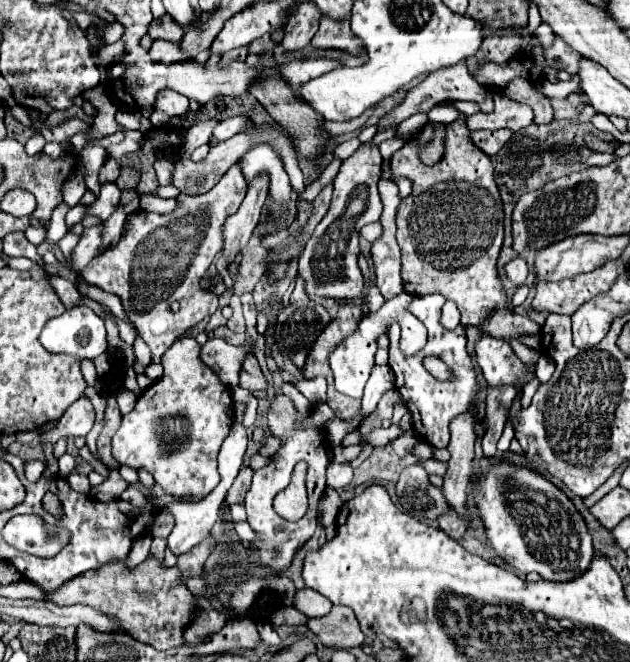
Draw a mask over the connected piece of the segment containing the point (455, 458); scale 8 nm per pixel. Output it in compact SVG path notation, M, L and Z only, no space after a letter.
M465 412L451 420L451 440L447 450L451 452L451 460L447 462L447 474L443 484L443 494L449 506L465 516L465 502L469 496L469 480L473 474L473 446L475 446L475 416L473 412Z

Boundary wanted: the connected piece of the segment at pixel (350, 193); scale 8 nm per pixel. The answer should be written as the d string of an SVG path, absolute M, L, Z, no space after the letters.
M373 142L361 144L347 160L343 160L341 170L333 182L335 192L331 206L323 220L313 230L299 256L299 276L305 280L305 292L309 296L325 298L355 298L369 304L371 312L377 312L385 298L375 284L365 290L365 276L359 268L359 228L369 222L377 222L381 216L381 198L377 192L377 182L381 178L383 158Z

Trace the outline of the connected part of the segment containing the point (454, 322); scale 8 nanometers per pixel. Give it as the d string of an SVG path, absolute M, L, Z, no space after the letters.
M445 302L441 324L445 324L445 328L457 328L459 326L459 318L461 318L461 314L457 312L457 306L453 302Z

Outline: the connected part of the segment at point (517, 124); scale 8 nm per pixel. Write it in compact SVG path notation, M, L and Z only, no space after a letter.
M503 92L493 93L494 110L491 114L477 112L467 118L469 130L499 130L499 128L509 128L513 132L519 132L521 128L529 126L533 122L533 110L529 106L517 104L515 100L509 100Z

